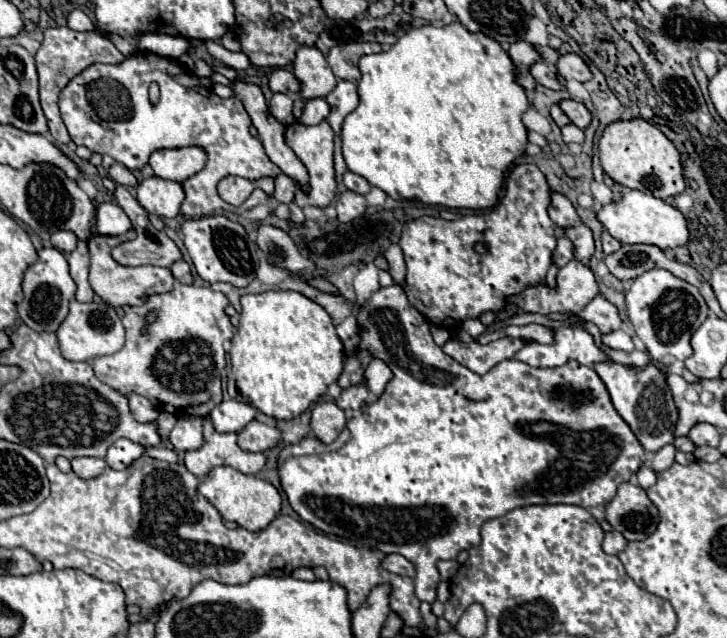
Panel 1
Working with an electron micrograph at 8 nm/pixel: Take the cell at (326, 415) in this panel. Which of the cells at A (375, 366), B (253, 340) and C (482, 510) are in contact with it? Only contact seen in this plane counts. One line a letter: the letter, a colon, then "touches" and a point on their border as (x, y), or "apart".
A: apart
B: touches (317, 400)
C: touches (333, 440)

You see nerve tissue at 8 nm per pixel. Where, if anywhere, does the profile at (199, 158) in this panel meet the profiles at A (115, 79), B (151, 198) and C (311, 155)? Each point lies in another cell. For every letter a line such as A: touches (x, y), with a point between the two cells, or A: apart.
A: touches (184, 147)
B: touches (167, 179)
C: apart

